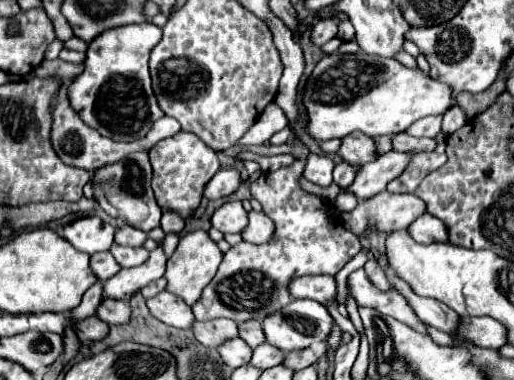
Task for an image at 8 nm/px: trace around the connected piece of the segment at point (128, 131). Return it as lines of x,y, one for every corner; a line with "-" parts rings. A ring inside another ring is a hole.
140,23
108,29
90,41
84,71
68,83
70,105
88,127
112,141
130,143
146,137
152,125
164,117
154,97
148,71
148,55
160,37
160,27
154,23

